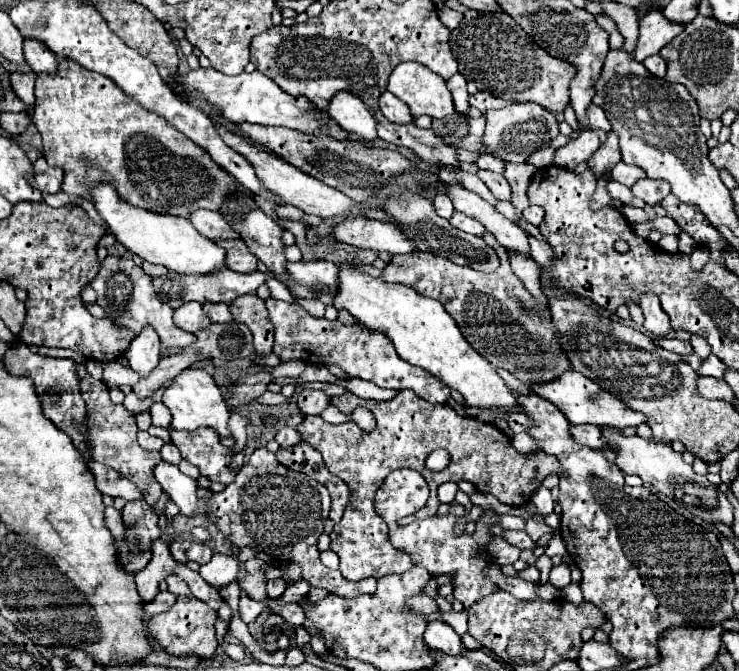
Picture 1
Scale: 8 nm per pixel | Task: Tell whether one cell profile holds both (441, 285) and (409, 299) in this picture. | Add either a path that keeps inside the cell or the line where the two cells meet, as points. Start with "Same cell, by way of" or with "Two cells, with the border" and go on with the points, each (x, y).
Two cells, with the border (380, 278), (386, 283), (399, 283), (411, 287), (420, 295), (424, 295), (424, 297), (437, 299), (456, 322)

